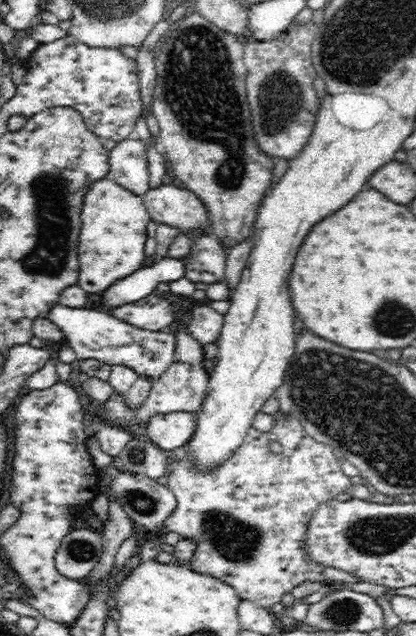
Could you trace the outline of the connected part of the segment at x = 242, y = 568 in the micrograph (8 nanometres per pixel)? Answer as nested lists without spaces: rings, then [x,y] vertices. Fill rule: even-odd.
[[[279,411],[274,414],[274,426],[268,432],[250,426],[234,454],[210,473],[200,473],[187,452],[179,451],[177,460],[170,465],[167,485],[175,494],[177,505],[162,528],[165,532],[175,532],[182,539],[194,540],[196,549],[188,564],[192,571],[227,582],[241,600],[255,602],[269,613],[283,594],[306,581],[330,584],[362,582],[349,572],[318,565],[309,559],[305,549],[305,532],[318,505],[336,498],[354,485],[342,472],[338,460],[339,454],[334,448],[314,440],[298,419]]]

